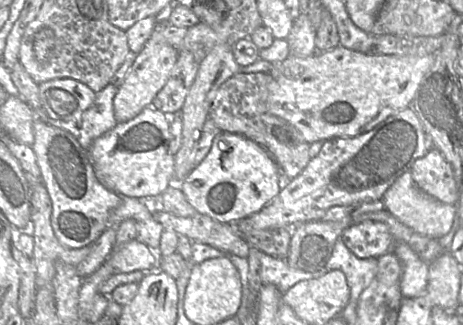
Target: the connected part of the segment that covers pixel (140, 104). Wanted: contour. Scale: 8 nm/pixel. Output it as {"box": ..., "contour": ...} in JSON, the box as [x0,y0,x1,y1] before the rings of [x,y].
{"box":[114,19,179,123],"contour":[[[169,19],[164,22],[156,22],[143,49],[140,53],[135,54],[135,60],[114,97],[114,116],[117,123],[127,122],[137,116],[145,107],[151,107],[156,94],[167,82],[179,53],[164,37],[164,30],[168,25],[170,25]]]}

